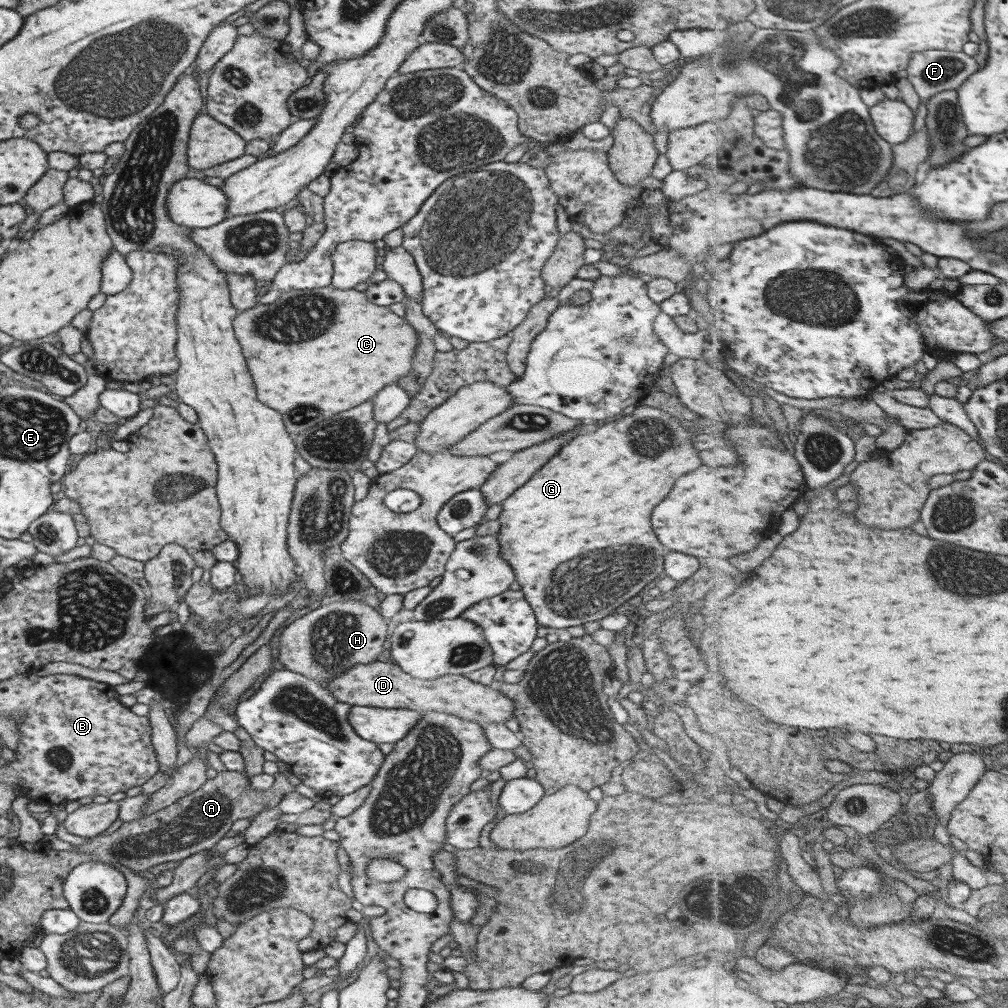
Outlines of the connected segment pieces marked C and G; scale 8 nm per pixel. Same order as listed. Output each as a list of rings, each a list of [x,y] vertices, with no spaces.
[[[331,284],[312,290],[291,290],[282,293],[272,304],[258,302],[254,308],[235,316],[233,330],[244,352],[248,372],[254,378],[258,400],[282,414],[286,432],[300,434],[336,412],[374,398],[378,390],[411,372],[418,333],[406,323],[405,317],[370,302],[366,295],[365,291],[340,290]]]
[[[651,406],[636,407],[631,415],[618,416],[594,430],[582,432],[580,435],[575,436],[568,444],[562,446],[548,462],[545,462],[544,466],[526,484],[519,486],[516,492],[503,500],[502,511],[497,518],[498,522],[500,522],[500,529],[497,532],[500,554],[506,564],[512,567],[515,580],[522,586],[521,591],[525,594],[528,604],[533,608],[539,626],[546,626],[551,631],[560,631],[563,629],[570,630],[571,627],[583,625],[586,622],[599,621],[601,618],[611,615],[614,610],[640,592],[654,578],[662,576],[664,557],[670,550],[652,532],[650,514],[652,514],[654,506],[658,502],[662,502],[664,496],[670,492],[676,478],[680,478],[682,474],[702,466],[699,455],[700,450],[691,442],[701,426],[700,423],[691,425],[688,421],[681,420],[681,418],[672,417],[665,410],[651,408]]]

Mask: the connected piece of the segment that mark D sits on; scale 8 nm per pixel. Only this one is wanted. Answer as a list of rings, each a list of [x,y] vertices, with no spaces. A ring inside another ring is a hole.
[[[391,660],[374,661],[370,664],[355,664],[352,669],[336,676],[336,679],[324,683],[324,688],[332,693],[332,698],[336,698],[338,702],[350,704],[350,706],[372,706],[372,708],[392,708],[407,709],[420,712],[422,714],[430,712],[444,713],[448,715],[454,714],[454,717],[480,723],[481,726],[490,725],[490,723],[506,723],[514,716],[514,702],[508,700],[504,693],[500,692],[497,686],[484,686],[478,682],[472,682],[464,675],[442,675],[438,679],[416,679],[412,675],[408,675],[400,669]]]

